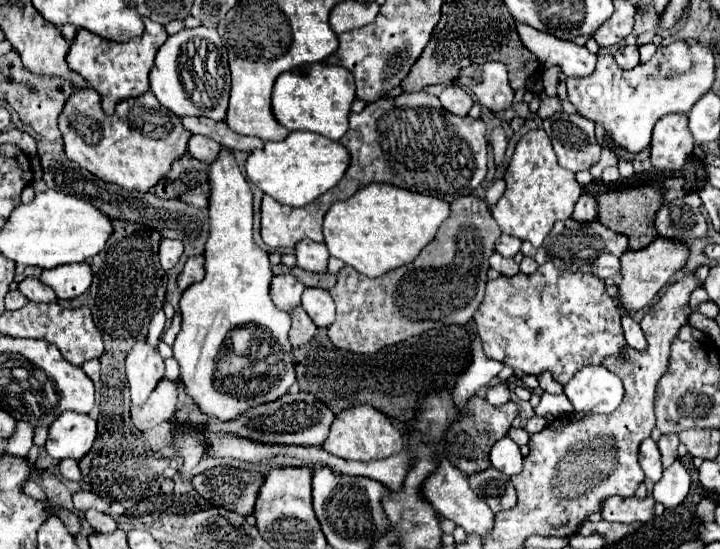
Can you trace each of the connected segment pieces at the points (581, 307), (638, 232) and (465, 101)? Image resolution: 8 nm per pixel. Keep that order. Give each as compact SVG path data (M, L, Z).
M545 262L543 266L537 268L535 274L529 276L519 272L511 278L499 276L497 280L489 280L485 298L473 318L487 358L503 362L515 370L533 376L547 370L563 386L583 366L601 364L607 356L621 356L625 354L627 348L621 328L621 312L613 302L613 298L607 294L605 282L589 272L583 274L583 272L559 270L551 262Z
M657 184L607 192L607 194L597 198L601 224L615 230L615 232L619 232L619 234L623 234L623 236L627 236L629 238L627 250L641 250L657 238L653 218L655 218L655 212L657 212L659 204L661 204L661 186L657 186Z
M449 84L441 92L439 100L441 100L441 104L443 104L445 110L449 110L449 112L453 112L457 116L467 116L469 110L471 110L471 106L473 106L471 96L459 84Z

